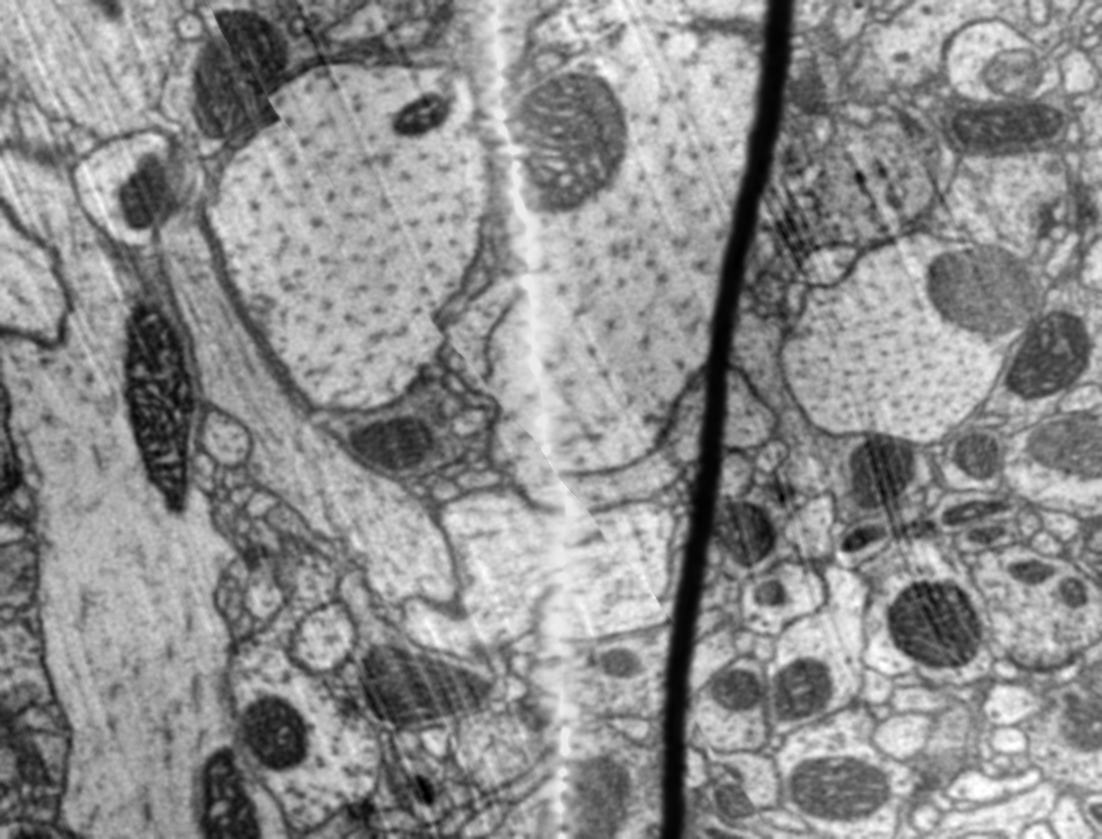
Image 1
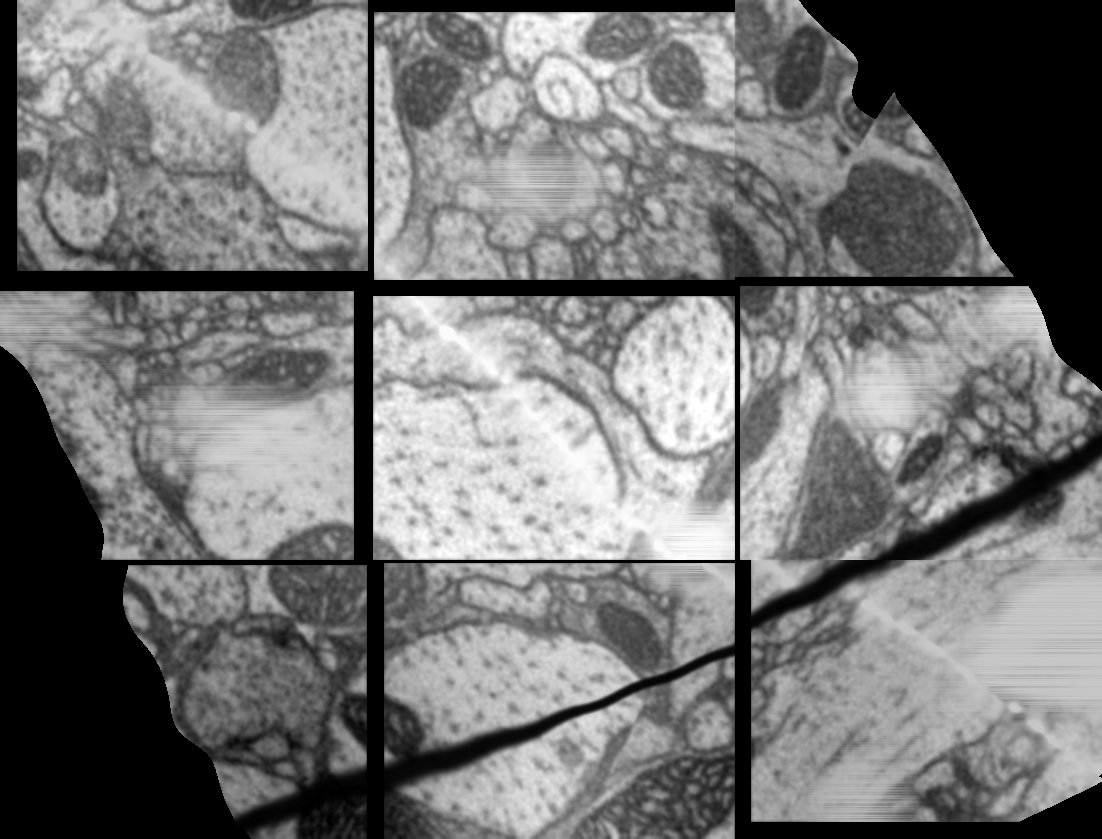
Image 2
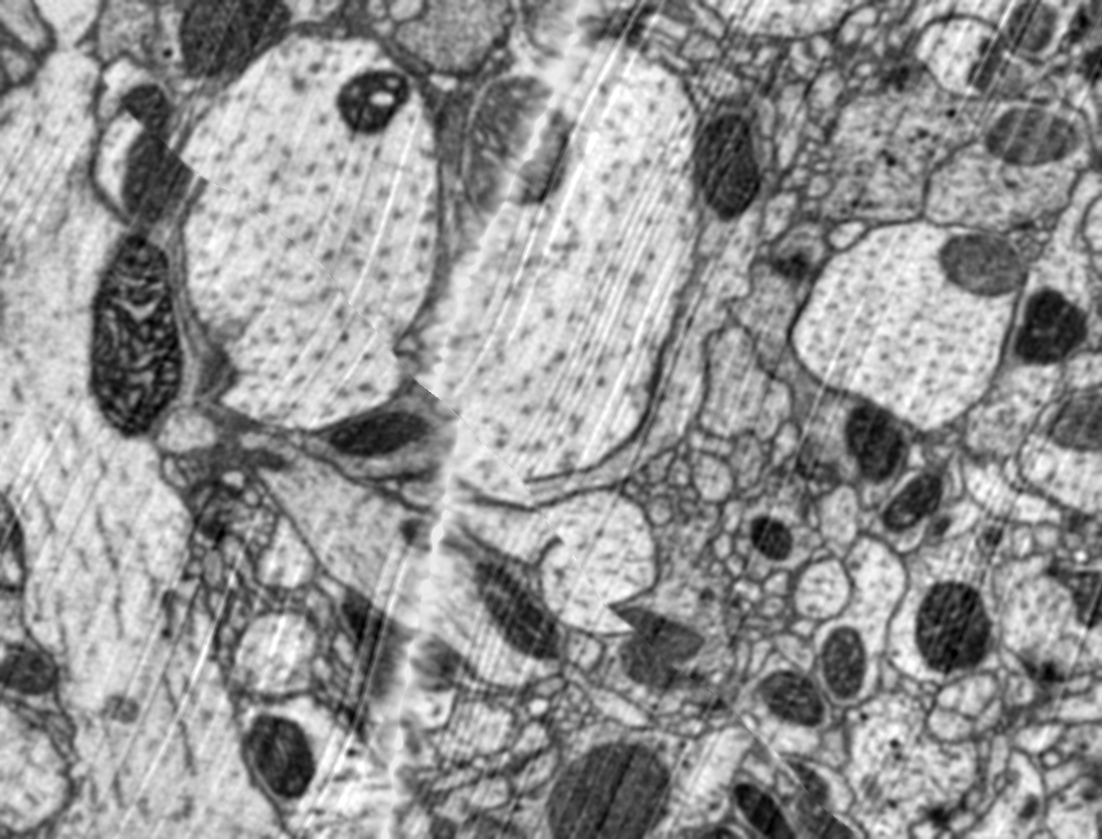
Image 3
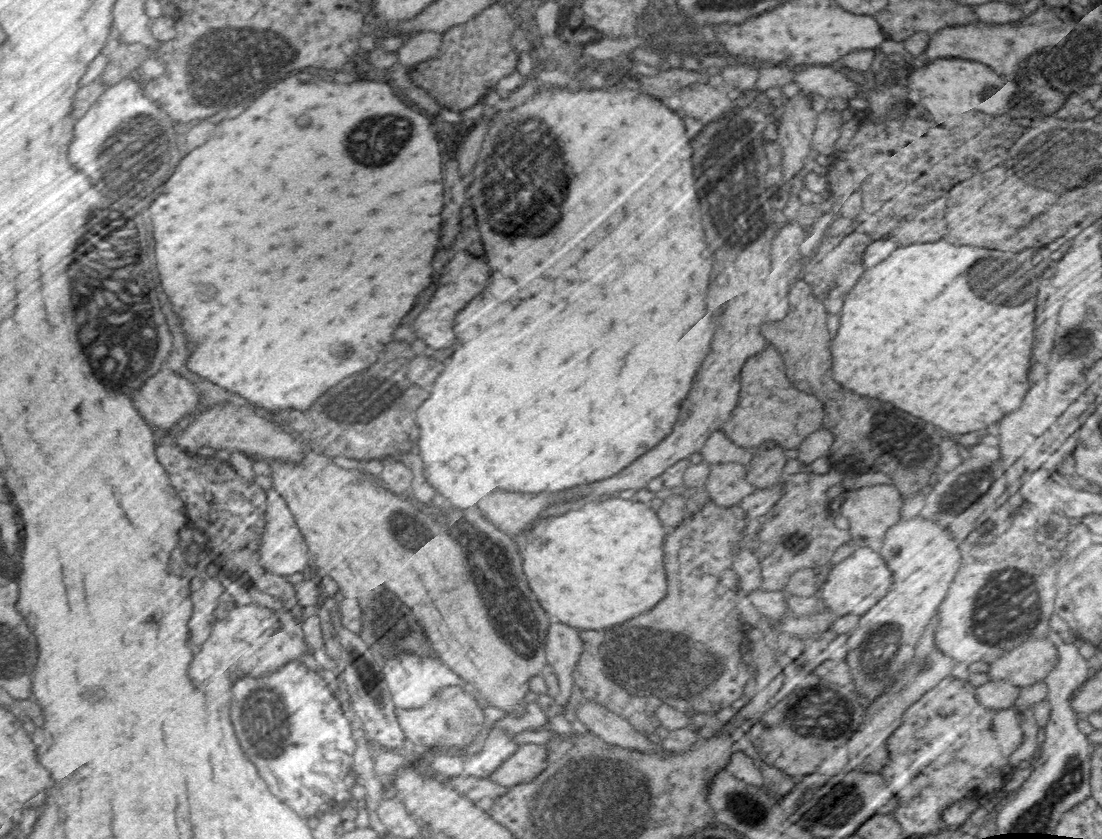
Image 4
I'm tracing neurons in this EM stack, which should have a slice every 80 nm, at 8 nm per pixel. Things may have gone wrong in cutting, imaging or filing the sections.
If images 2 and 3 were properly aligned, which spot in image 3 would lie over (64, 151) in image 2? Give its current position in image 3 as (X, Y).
(1023, 68)

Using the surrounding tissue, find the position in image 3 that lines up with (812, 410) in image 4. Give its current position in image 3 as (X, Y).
(784, 394)

